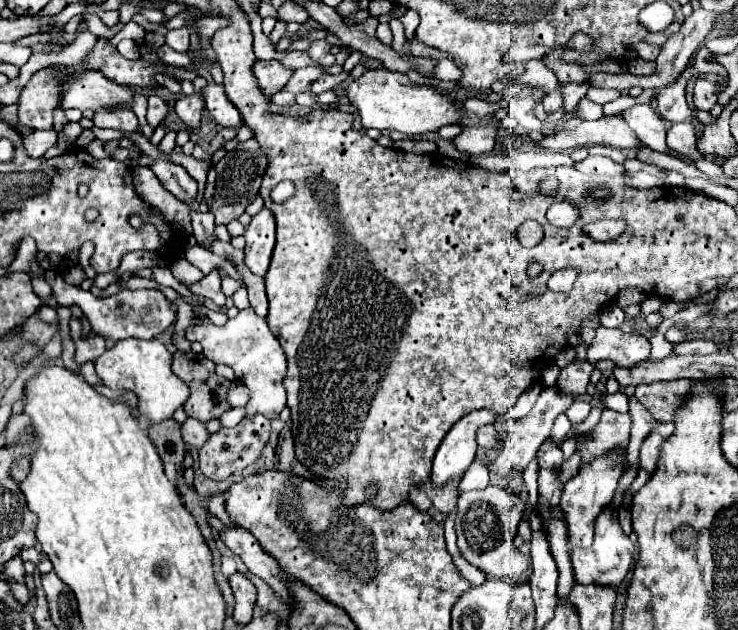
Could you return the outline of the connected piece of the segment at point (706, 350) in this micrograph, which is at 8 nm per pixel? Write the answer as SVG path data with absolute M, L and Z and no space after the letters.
M689 339L689 341L681 341L673 345L673 353L677 355L711 355L717 353L719 347L709 339Z

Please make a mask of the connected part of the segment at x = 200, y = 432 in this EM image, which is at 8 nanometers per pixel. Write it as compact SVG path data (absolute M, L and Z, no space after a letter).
M187 419L183 425L181 425L181 431L183 431L183 439L187 445L191 447L203 447L203 441L209 439L209 431L205 427L205 423L197 421L197 419Z

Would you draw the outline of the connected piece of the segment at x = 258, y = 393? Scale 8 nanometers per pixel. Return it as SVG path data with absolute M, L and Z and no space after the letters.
M249 307L237 317L229 319L225 325L217 327L205 315L195 313L185 335L189 341L199 341L203 345L203 355L207 359L229 365L239 381L245 377L245 385L251 391L251 399L247 403L247 417L253 417L255 413L261 413L267 419L279 417L287 403L287 391L283 387L283 379L287 375L287 359L279 345L279 339L273 335L273 331L269 331L265 317L255 315L255 311Z

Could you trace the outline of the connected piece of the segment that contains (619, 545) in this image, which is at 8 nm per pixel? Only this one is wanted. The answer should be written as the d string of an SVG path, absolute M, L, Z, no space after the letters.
M605 509L597 519L593 547L589 551L587 549L575 549L571 555L575 579L577 579L577 583L583 583L583 585L619 585L631 569L633 553L635 553L635 547L629 541L629 537L621 531L619 521L615 519L615 511Z

